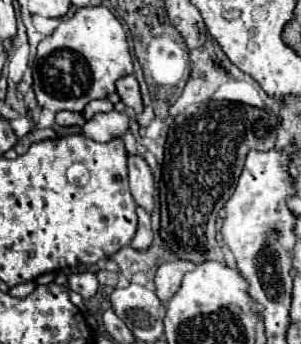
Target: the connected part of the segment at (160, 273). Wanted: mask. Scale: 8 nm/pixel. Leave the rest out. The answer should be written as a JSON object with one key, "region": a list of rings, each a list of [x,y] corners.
{"region":[[[167,261],[163,265],[159,265],[157,273],[155,273],[155,287],[157,287],[157,297],[167,303],[181,287],[181,279],[187,271],[195,269],[197,265],[191,261]]]}

